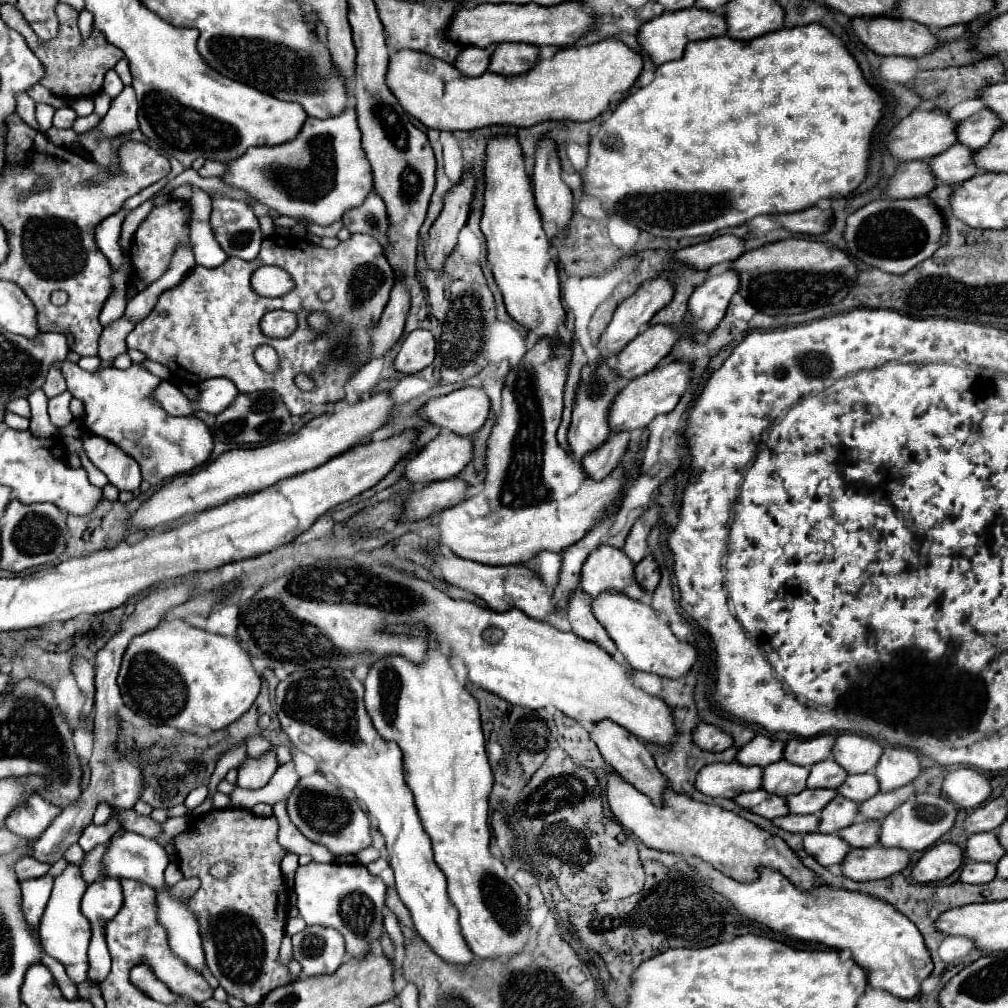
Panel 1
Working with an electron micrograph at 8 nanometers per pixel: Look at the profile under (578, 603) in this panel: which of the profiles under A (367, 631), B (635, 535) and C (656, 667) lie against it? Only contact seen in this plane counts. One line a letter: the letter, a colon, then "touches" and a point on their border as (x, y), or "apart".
A: touches (593, 642)
B: apart
C: touches (602, 625)

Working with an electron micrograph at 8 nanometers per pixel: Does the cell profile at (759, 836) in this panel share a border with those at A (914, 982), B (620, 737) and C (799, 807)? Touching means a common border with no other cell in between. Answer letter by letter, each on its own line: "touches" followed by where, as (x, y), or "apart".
A: touches (757, 875)
B: touches (640, 790)
C: apart

